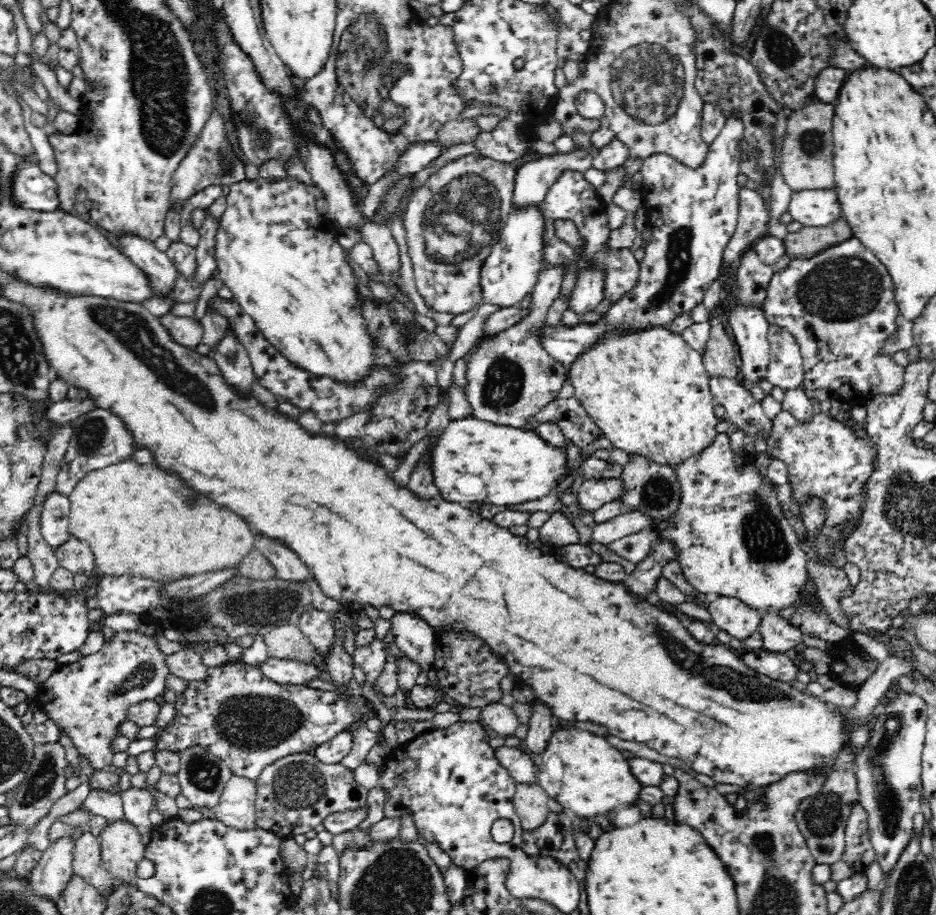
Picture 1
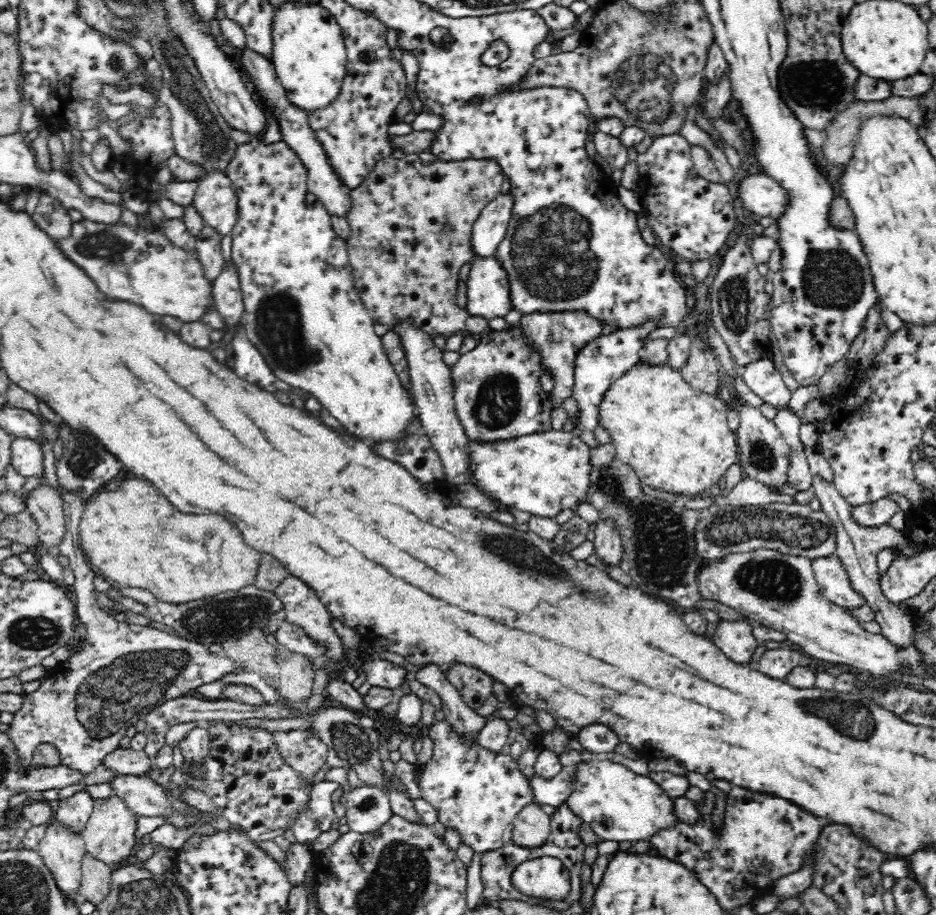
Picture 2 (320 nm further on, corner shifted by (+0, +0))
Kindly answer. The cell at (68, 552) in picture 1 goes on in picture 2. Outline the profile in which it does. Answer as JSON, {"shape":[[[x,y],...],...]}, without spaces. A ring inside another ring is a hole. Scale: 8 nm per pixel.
{"shape":[[[40,485],[25,501],[26,510],[36,519],[40,546],[60,546],[66,536],[63,500],[52,485]]]}

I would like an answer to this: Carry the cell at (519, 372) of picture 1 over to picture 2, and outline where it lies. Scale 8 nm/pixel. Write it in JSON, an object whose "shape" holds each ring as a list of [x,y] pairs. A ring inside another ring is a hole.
{"shape":[[[522,323],[508,330],[492,329],[470,352],[459,356],[456,364],[451,367],[455,412],[468,439],[482,439],[482,441],[514,439],[551,429],[554,408],[551,392],[546,392],[540,384],[540,376],[546,371],[542,362],[544,362],[542,353],[536,347],[532,347],[530,339],[522,329]]]}

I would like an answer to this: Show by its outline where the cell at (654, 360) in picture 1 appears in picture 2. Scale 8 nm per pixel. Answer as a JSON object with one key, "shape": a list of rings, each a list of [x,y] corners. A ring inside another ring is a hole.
{"shape":[[[639,360],[634,366],[624,371],[624,374],[621,374],[620,378],[614,380],[614,382],[612,382],[601,394],[600,402],[597,404],[597,426],[602,426],[602,428],[610,434],[610,440],[612,440],[612,444],[614,444],[614,448],[616,449],[616,458],[629,464],[634,469],[634,472],[637,474],[642,484],[658,491],[665,491],[678,495],[683,494],[683,496],[687,498],[696,498],[696,496],[707,497],[711,495],[716,502],[720,502],[716,493],[722,488],[726,470],[737,462],[737,438],[735,431],[732,431],[727,424],[728,408],[728,403],[723,401],[720,396],[716,397],[714,393],[694,389],[694,387],[682,377],[681,370],[674,369],[668,361],[665,363],[644,363],[644,361]]]}

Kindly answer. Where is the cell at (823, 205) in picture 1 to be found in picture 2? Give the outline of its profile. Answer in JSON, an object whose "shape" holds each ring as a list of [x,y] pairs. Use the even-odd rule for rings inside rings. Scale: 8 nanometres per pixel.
{"shape":[[[762,173],[744,178],[738,194],[746,210],[757,218],[770,217],[776,222],[787,214],[793,200],[786,187]]]}

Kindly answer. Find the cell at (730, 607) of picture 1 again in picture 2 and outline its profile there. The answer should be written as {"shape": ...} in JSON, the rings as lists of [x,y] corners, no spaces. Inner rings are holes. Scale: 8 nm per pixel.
{"shape":[[[749,619],[724,620],[716,624],[714,636],[710,639],[731,660],[749,664],[751,657],[760,644],[753,634],[754,625]]]}

